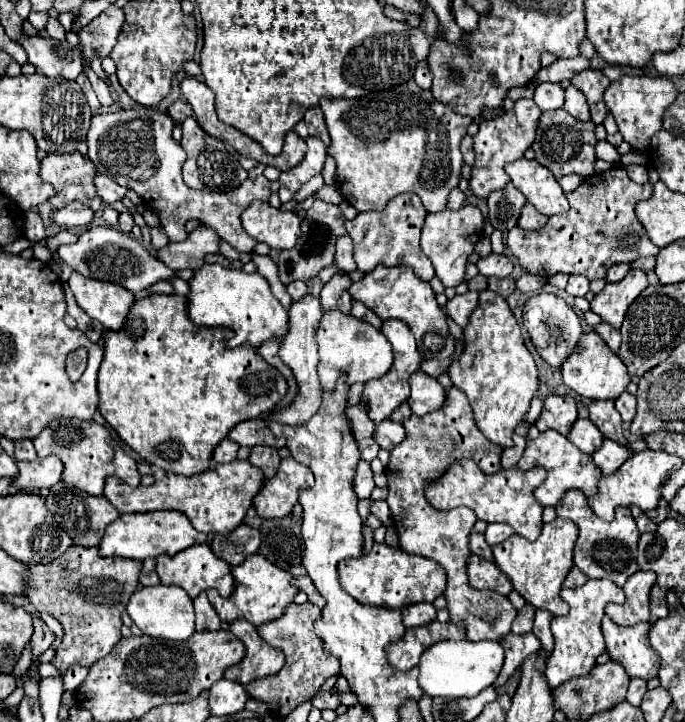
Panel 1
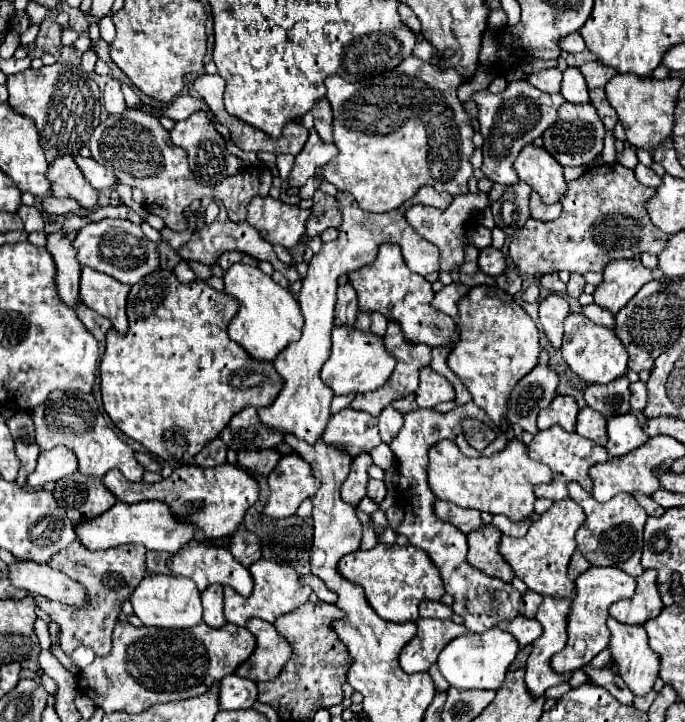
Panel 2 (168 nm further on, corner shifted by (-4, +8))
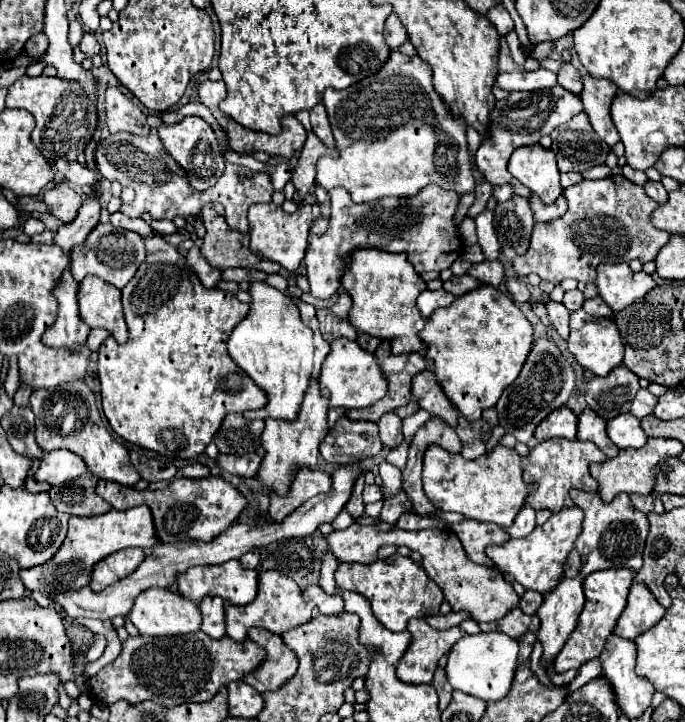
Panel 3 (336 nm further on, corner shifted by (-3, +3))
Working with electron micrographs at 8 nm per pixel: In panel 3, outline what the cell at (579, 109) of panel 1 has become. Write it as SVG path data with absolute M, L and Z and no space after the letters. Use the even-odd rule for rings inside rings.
M562 63L562 65L560 65L558 83L560 83L564 89L576 93L576 95L582 91L582 77L580 77L578 69L576 69L572 63Z

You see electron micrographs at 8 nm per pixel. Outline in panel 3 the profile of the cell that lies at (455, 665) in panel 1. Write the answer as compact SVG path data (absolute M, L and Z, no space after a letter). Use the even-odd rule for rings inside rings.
M478 633L462 637L450 651L446 673L454 689L484 701L500 701L508 695L518 665L518 641L504 633Z

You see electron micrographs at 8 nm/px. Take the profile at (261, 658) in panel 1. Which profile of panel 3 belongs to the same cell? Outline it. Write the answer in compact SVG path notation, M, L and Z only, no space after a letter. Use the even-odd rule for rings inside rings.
M252 629L248 633L248 637L250 637L250 641L264 647L268 653L268 657L260 665L260 669L256 669L254 673L244 677L244 681L248 685L252 685L260 693L276 691L276 689L280 689L280 685L288 683L288 679L292 679L296 675L298 657L290 651L288 645L284 645L280 635L272 635L270 631Z

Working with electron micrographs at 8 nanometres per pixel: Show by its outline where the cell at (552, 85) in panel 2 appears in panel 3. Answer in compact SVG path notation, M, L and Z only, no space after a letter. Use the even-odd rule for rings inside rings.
M544 67L536 71L512 71L512 73L500 72L498 75L498 87L506 91L536 91L544 87L552 87L556 83L556 75Z

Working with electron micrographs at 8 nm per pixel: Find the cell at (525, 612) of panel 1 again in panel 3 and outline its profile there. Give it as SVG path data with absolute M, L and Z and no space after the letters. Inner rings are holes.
M526 591L522 597L520 597L520 609L528 615L534 615L538 611L538 607L542 605L542 593L538 591Z

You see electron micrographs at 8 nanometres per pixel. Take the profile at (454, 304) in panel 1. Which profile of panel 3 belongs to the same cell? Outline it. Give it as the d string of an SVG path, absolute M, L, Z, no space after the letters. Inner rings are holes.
M426 289L426 291L418 297L416 305L418 305L418 311L420 311L422 317L430 317L436 309L448 307L454 299L456 299L456 297L454 297L452 293L448 293L448 291L444 291L444 289L438 289L438 291L428 291L428 289Z

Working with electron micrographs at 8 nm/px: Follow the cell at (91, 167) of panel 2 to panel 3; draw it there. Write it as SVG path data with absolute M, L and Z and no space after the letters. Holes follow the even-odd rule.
M58 157L54 161L54 165L64 175L64 179L76 189L84 189L84 187L90 187L92 183L96 183L96 175L92 171L88 171L88 167L80 165L78 161L66 161L66 159Z

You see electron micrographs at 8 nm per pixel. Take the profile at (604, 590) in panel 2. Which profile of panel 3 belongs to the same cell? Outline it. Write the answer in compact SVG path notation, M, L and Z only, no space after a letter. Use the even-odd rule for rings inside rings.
M604 569L604 571L592 573L584 579L586 605L584 605L584 611L578 619L576 629L570 633L568 641L564 643L564 647L560 649L560 653L554 659L556 673L564 673L568 669L578 669L586 661L600 655L608 635L612 633L612 629L622 613L622 609L626 607L626 595L628 595L628 589L634 581L634 573L636 573L634 569Z

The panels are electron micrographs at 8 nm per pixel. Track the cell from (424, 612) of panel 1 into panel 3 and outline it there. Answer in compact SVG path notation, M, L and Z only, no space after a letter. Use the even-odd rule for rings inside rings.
M450 611L450 613L446 613L446 615L438 613L438 615L426 617L426 621L428 621L434 629L452 629L452 627L460 625L460 623L466 621L466 619L470 619L468 613L454 613L454 611Z

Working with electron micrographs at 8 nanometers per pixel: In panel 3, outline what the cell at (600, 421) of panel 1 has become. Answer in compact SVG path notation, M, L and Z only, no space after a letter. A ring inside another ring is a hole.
M618 365L608 377L592 377L586 383L586 403L606 421L628 413L632 399L640 391L638 377L624 365Z

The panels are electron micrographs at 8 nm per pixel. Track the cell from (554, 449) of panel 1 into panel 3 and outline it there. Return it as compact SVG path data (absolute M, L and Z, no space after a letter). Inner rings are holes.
M550 439L546 443L538 443L530 449L528 457L522 459L524 483L530 483L534 489L528 493L526 503L532 505L536 511L548 509L552 513L572 507L570 489L584 489L596 491L598 483L592 479L588 467L590 463L606 461L606 455L590 441L566 441L566 439Z

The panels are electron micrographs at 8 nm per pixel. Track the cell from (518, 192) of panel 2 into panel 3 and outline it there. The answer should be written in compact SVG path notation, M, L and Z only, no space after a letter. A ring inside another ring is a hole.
M514 195L512 199L498 203L494 209L494 229L502 245L502 253L512 261L524 255L530 245L530 235L534 227L534 215L528 199Z

